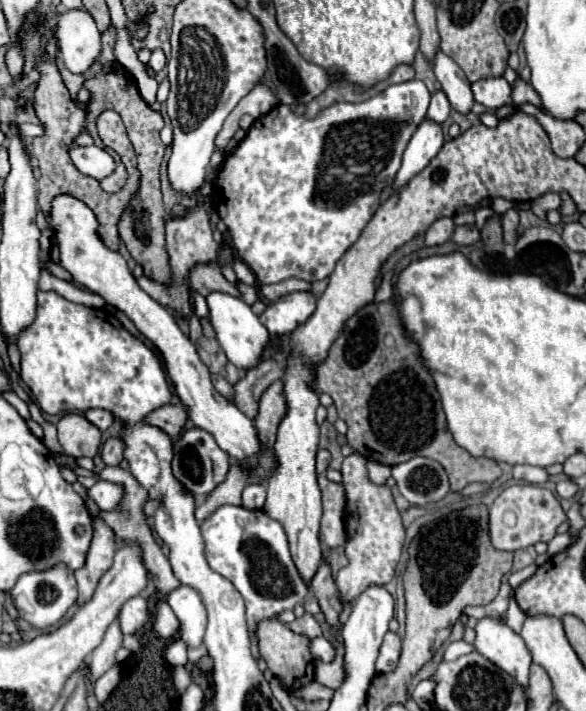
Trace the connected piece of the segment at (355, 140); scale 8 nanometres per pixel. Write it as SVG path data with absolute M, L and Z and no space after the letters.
M409 80L403 84L391 84L387 86L385 92L359 102L359 104L349 104L349 102L341 102L341 104L333 104L325 110L321 110L313 120L307 120L303 116L297 116L289 110L289 106L275 106L269 114L261 116L259 120L255 120L255 124L249 128L245 140L239 144L239 148L235 148L223 162L223 168L217 172L215 180L213 180L213 194L211 194L211 204L213 210L221 216L221 220L227 224L231 238L233 238L233 248L237 250L237 256L247 262L247 266L255 272L257 280L261 284L277 284L281 280L287 280L291 276L295 278L303 278L307 282L315 282L315 280L323 280L325 276L329 276L335 270L337 260L345 254L345 250L355 244L355 240L359 238L361 230L367 226L367 222L371 220L371 216L377 212L381 198L383 198L383 190L387 186L391 186L399 166L401 166L401 156L405 146L409 144L413 132L417 130L417 126L425 120L425 112L429 106L429 90L421 80Z

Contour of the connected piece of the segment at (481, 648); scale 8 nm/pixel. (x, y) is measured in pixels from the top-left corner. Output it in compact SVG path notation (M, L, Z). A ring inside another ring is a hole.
M483 618L477 622L475 648L497 668L511 674L515 682L527 692L531 654L521 636L497 618Z

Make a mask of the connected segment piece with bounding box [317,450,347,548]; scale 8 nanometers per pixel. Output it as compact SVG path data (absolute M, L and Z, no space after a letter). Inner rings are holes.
M317 452L317 478L323 492L323 518L321 518L321 542L335 548L345 542L343 534L343 508L345 508L345 488L343 484L329 482L325 476L329 464L329 452Z

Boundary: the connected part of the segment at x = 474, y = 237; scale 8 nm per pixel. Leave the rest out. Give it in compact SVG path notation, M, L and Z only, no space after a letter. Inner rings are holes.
M457 226L451 242L457 246L471 246L475 242L479 242L479 230L475 226Z

